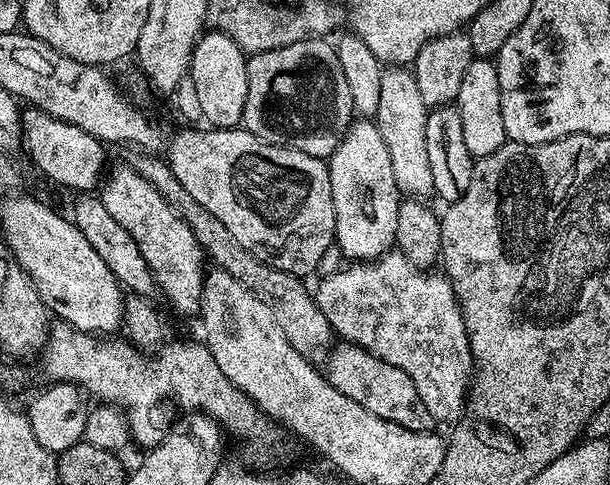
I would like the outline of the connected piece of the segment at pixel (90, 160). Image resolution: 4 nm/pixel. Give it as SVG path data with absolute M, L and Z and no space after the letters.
M34 106L28 107L22 113L22 118L23 148L31 155L32 162L53 183L60 184L63 188L72 188L72 193L75 194L90 193L94 189L91 187L100 183L105 172L103 163L107 160L108 152L103 141L81 130L81 126L73 126L69 122L53 118L49 113Z

